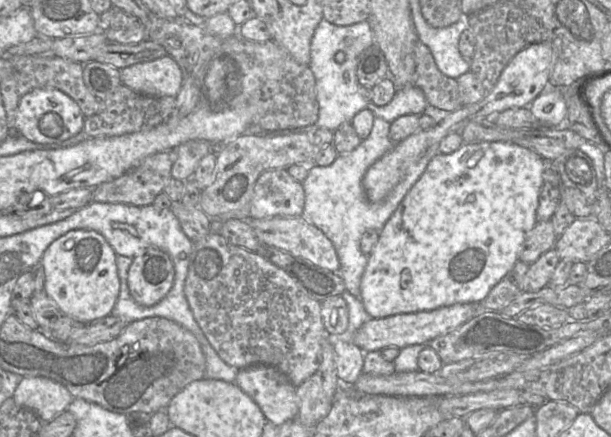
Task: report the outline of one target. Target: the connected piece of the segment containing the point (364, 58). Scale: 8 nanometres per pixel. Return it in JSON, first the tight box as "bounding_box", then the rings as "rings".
{"bounding_box":[356,44,390,87],"rings":[[[372,44],[360,54],[356,74],[359,84],[366,87],[373,87],[385,77],[390,78],[387,62],[377,45]]]}

